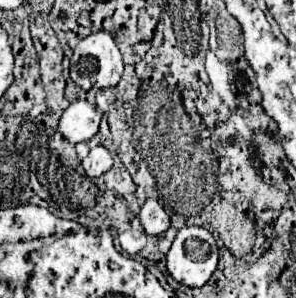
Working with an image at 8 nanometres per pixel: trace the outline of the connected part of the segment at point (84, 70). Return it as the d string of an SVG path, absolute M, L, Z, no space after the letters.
M101 30L85 36L71 56L71 80L83 88L111 88L123 76L121 52L115 38Z

